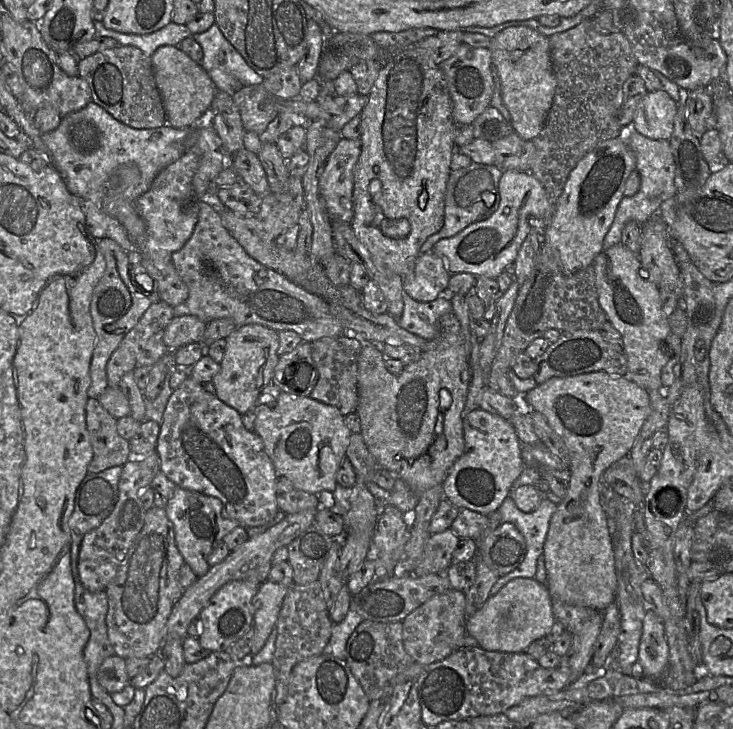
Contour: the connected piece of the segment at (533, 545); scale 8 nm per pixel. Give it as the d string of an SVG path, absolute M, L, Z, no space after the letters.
M508 495L500 508L500 523L512 523L523 535L527 552L523 562L514 571L501 576L490 590L496 595L508 582L515 578L535 578L537 560L544 552L544 543L549 530L550 520L558 505L545 498L536 511L525 513L518 509L513 498Z

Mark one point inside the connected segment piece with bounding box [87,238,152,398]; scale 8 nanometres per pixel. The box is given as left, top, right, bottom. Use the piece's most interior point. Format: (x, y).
(117, 305)

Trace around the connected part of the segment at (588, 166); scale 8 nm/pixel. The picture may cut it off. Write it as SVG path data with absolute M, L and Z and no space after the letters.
M616 137L600 142L571 171L554 215L542 235L542 245L553 250L563 272L573 274L593 265L596 256L604 251L603 241L624 197L625 183L635 170L633 151L623 139Z

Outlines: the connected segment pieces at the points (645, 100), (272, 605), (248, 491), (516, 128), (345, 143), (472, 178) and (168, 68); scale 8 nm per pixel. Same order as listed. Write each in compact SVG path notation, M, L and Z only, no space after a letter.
M664 90L648 92L639 102L631 129L654 140L669 140L679 104Z
M270 580L259 586L252 601L255 608L253 617L255 636L251 647L251 656L256 655L263 648L272 630L276 627L284 597L290 586Z
M191 375L182 382L177 389L173 390L173 393L168 400L160 423L160 431L155 451L159 455L160 471L165 474L169 480L174 482L178 487L218 498L223 503L221 512L222 517L236 520L240 523L240 526L243 526L244 528L263 526L269 523L280 510L276 499L276 482L278 475L275 471L272 460L265 451L262 439L254 431L249 431L244 427L242 423L242 415L239 412L222 402L215 394L206 391L203 385L193 379Z
M509 27L491 39L488 49L501 81L501 96L510 113L513 131L532 141L544 127L556 89L549 39L530 27Z
M341 137L319 179L319 191L332 219L351 223L353 218L354 167L361 153L360 139Z
M472 162L466 168L451 171L446 185L444 224L435 234L429 236L420 248L420 255L432 250L439 240L451 238L472 223L488 219L499 207L499 181L503 170L496 165Z
M161 46L151 56L153 76L166 114L167 124L174 128L194 127L210 117L210 107L218 91L199 63L175 46Z

